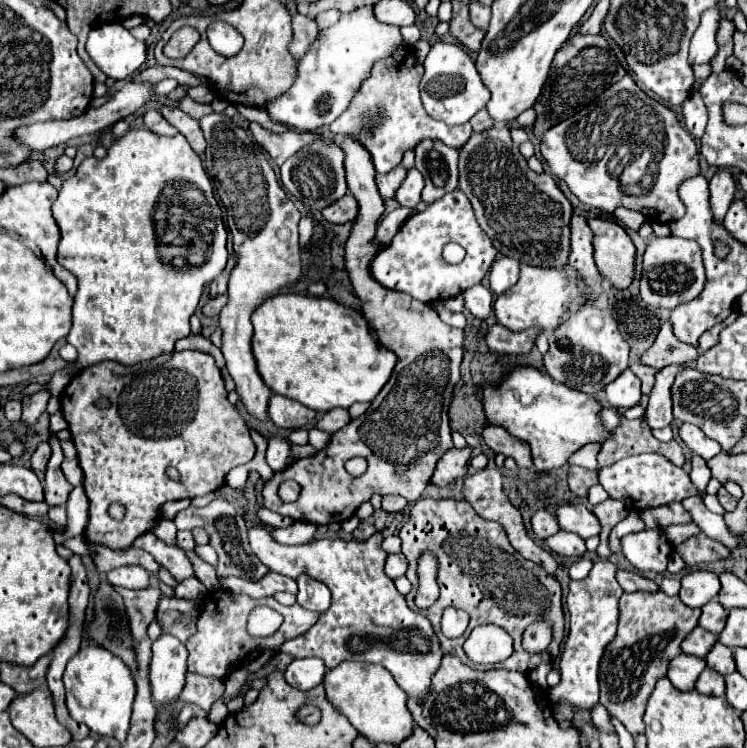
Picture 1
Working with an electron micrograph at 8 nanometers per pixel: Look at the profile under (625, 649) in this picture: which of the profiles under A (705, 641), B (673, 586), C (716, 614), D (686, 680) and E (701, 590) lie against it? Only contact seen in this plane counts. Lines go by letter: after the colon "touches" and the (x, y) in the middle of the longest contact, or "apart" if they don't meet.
A: touches (687, 635)
B: touches (667, 594)
C: touches (699, 616)
D: touches (670, 661)
E: touches (687, 605)

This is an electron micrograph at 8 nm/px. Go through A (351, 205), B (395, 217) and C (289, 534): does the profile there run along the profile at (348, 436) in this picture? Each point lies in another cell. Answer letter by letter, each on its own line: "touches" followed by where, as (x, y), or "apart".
A: touches (357, 203)
B: touches (375, 232)
C: touches (307, 521)

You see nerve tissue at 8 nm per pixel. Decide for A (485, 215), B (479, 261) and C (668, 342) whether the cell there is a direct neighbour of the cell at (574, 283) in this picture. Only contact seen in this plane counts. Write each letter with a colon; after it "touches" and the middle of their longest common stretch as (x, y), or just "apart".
A: touches (542, 266)
B: apart
C: apart

